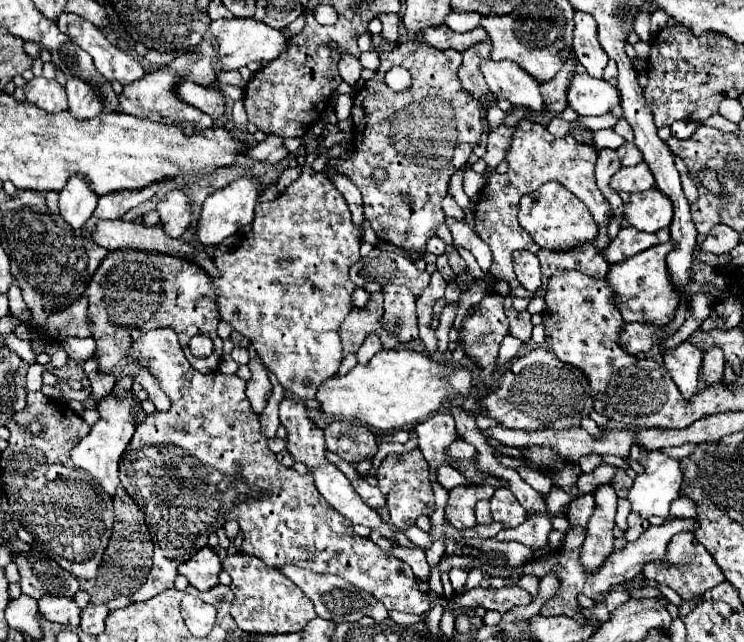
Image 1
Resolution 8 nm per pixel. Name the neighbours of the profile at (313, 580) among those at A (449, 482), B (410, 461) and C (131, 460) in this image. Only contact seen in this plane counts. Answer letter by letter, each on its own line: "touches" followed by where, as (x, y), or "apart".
A: apart
B: apart
C: touches (343, 579)

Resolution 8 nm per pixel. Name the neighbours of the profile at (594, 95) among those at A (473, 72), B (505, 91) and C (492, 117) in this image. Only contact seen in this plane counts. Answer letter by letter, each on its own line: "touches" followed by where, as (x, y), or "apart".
A: apart
B: apart
C: apart

